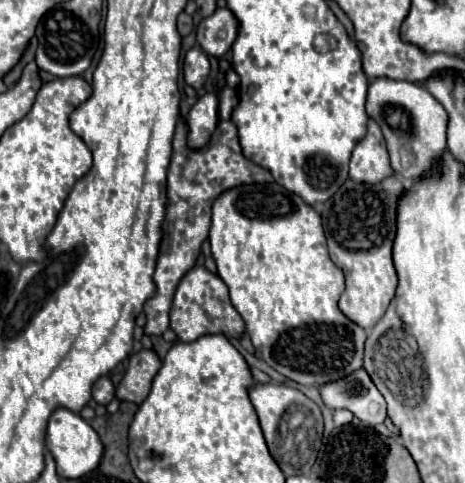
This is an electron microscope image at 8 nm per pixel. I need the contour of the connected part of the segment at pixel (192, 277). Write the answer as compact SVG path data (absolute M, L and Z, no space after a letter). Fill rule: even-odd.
M193 267L179 283L171 307L171 329L177 333L179 341L195 341L205 333L223 333L227 337L239 337L245 327L241 315L235 311L229 299L227 285L205 267Z

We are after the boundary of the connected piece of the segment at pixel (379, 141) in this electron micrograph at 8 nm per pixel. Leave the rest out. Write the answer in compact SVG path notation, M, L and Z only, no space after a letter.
M369 119L367 135L353 149L349 177L361 183L379 183L391 173L393 169L389 167L389 155L385 149L385 139L381 135L381 129L373 119Z

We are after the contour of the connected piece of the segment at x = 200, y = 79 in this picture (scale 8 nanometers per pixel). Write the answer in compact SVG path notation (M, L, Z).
M199 47L189 49L185 55L185 61L183 61L185 83L195 89L201 89L207 75L209 75L209 59L207 59L205 51L201 51Z

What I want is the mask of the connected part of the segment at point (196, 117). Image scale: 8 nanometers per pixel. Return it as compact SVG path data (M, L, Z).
M205 93L189 111L187 125L189 125L189 147L197 149L203 147L209 135L217 127L217 111L219 99L215 93Z

